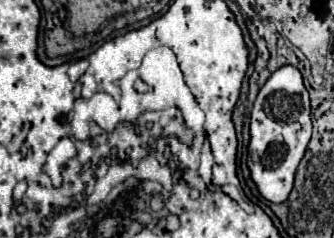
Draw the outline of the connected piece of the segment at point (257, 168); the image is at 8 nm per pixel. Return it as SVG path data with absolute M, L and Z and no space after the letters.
M284 65L272 73L266 85L260 89L250 121L250 173L252 179L262 193L272 203L282 203L288 199L294 175L308 141L312 137L312 119L310 119L310 97L302 81L302 73L292 67Z

